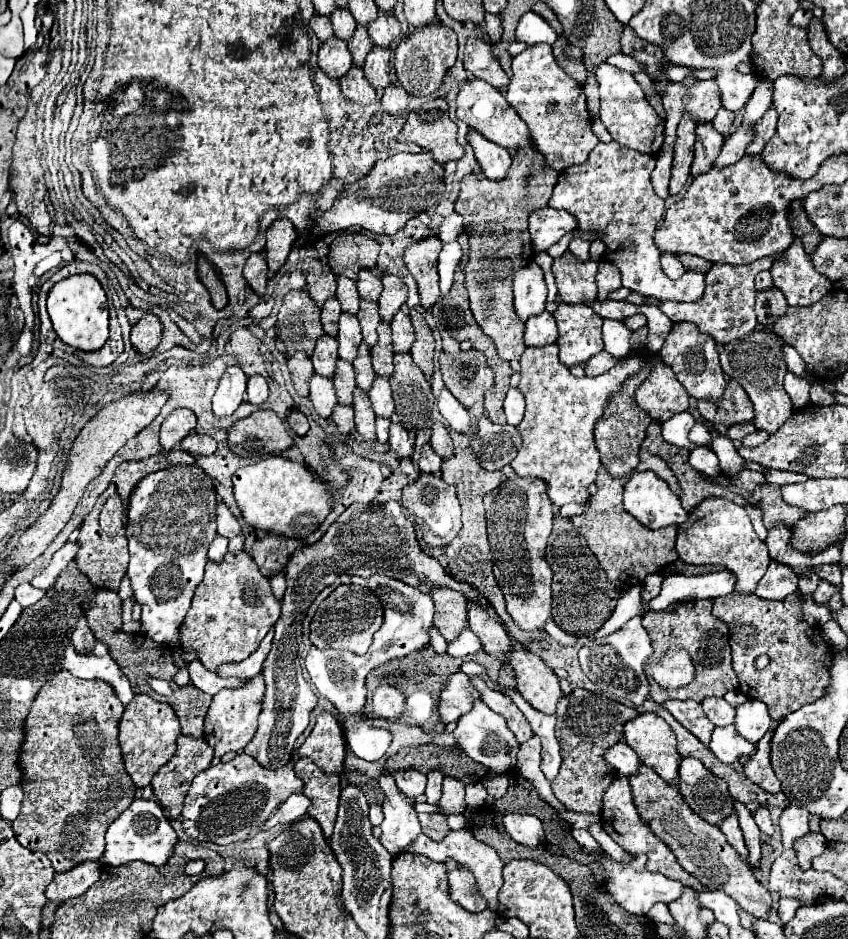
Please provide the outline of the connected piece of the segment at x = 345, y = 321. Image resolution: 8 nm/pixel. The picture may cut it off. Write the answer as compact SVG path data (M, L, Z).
M343 312L339 316L339 332L337 332L337 342L339 342L339 358L353 362L357 346L361 344L361 332L359 332L359 320L355 314Z

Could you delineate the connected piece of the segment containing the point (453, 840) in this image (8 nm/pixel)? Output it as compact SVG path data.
M457 830L457 832L449 832L441 842L433 842L431 838L427 838L425 834L419 834L417 840L413 840L407 848L403 848L403 852L413 852L413 854L423 854L427 858L437 858L437 862L443 862L447 858L453 858L455 862L459 862L461 866L467 866L475 880L477 880L477 888L481 892L481 896L487 900L487 908L491 912L497 912L497 894L499 894L499 888L503 884L503 878L501 878L501 870L503 870L503 862L501 858L497 856L497 852L479 842L475 836L471 836L467 830Z

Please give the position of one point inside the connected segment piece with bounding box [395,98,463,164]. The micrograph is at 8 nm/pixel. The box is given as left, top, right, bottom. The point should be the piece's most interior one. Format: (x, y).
(430, 127)

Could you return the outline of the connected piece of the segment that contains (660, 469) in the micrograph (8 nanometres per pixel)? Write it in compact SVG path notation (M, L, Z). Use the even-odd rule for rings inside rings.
M641 450L641 452L639 452L639 460L641 460L641 462L639 462L639 466L635 468L635 472L651 470L651 472L655 472L661 480L665 480L675 494L679 494L679 484L675 484L675 476L671 476L671 470L667 468L667 464L663 464L663 460L661 460L659 456L655 456L655 454L647 452L647 450Z

